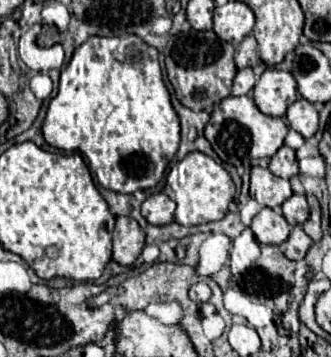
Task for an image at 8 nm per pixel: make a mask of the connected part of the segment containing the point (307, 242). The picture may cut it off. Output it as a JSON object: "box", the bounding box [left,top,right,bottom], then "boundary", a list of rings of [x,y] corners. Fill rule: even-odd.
{"box":[282,226,312,260],"boundary":[[[294,226],[288,240],[282,244],[282,252],[290,260],[304,260],[310,246],[312,246],[312,238],[302,230],[302,226]]]}

